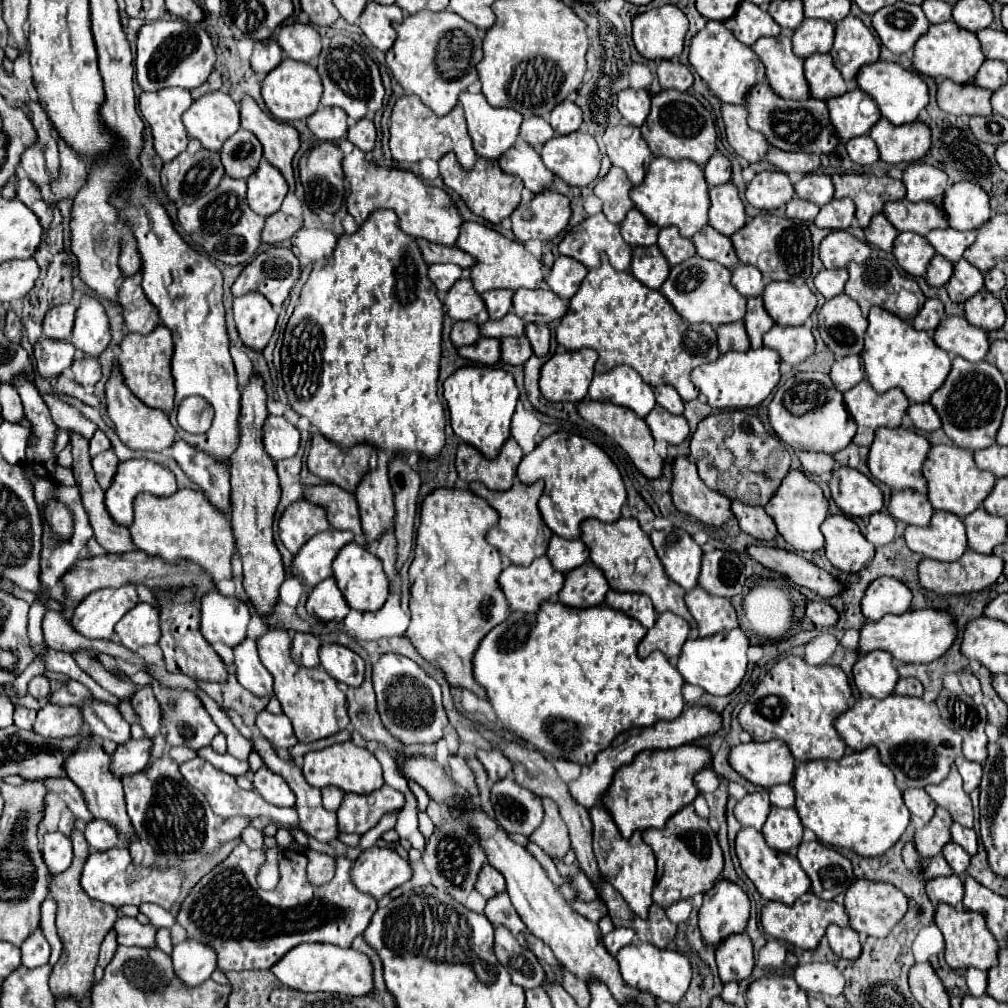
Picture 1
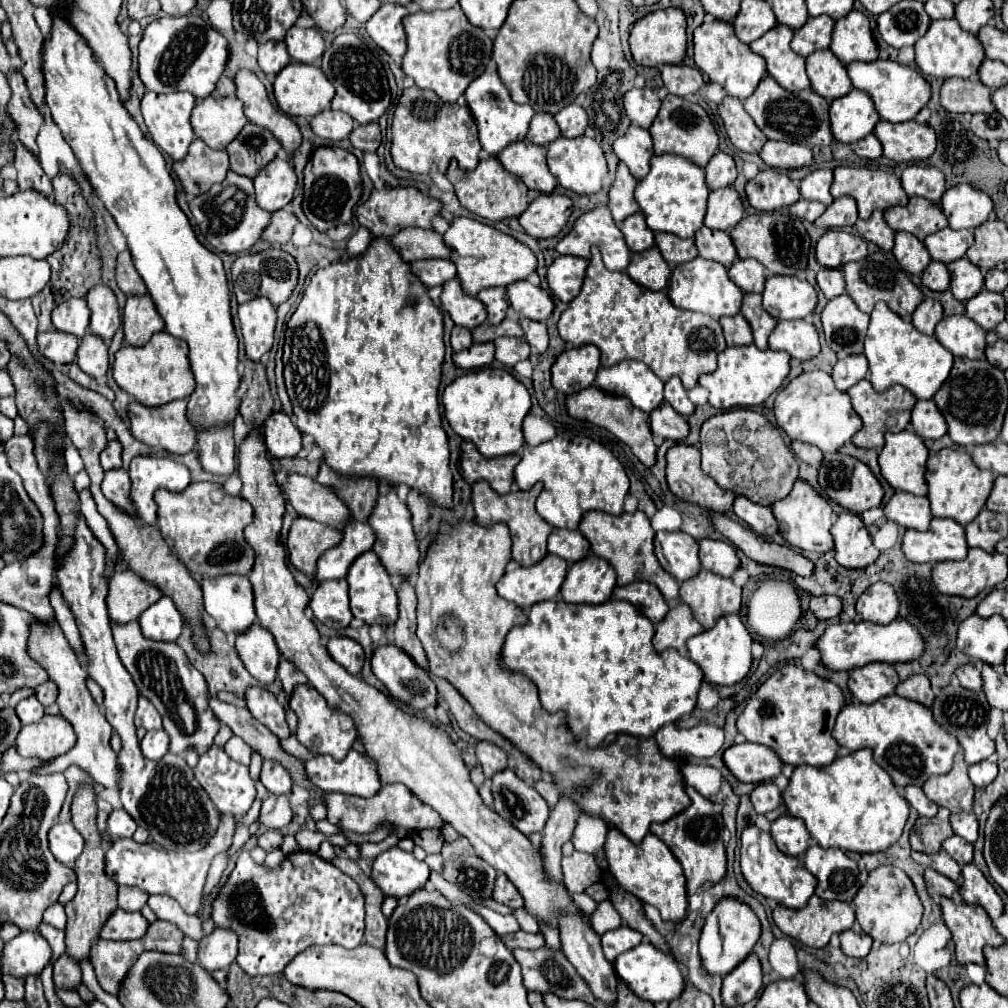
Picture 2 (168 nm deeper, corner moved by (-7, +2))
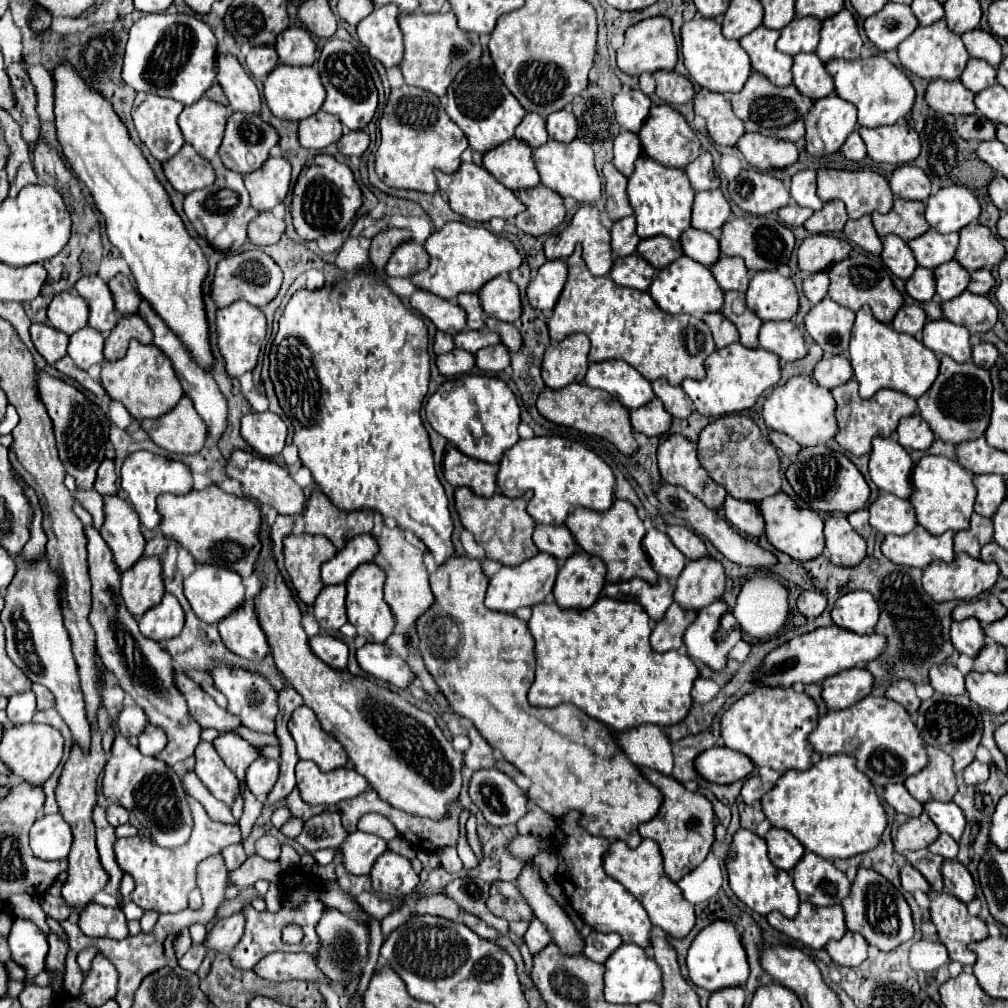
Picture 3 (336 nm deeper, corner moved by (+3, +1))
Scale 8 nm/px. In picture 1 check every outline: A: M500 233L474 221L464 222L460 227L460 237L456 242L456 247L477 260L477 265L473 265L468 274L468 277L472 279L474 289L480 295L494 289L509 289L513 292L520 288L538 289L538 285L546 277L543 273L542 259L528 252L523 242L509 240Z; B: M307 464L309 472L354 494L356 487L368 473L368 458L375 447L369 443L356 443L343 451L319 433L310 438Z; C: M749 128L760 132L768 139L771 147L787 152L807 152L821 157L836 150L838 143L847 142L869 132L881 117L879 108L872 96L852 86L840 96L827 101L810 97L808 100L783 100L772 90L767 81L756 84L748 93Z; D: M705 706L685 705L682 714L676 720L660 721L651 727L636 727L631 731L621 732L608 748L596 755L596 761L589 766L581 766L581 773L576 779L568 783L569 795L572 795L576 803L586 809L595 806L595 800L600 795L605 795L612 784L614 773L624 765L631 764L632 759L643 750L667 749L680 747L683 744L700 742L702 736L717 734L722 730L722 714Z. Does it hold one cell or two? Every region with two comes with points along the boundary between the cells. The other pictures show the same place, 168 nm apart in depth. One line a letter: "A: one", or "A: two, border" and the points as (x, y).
A: one
B: one
C: two, border (826, 101), (829, 120), (835, 134), (841, 140)
D: one

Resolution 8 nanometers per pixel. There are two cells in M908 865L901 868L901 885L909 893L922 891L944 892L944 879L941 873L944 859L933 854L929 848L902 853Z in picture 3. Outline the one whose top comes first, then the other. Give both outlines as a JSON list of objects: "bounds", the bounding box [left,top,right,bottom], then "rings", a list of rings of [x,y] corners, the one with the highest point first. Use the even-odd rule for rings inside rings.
[{"bounds":[902,848,944,892],"rings":[[[929,848],[920,849],[918,851],[907,851],[902,853],[908,864],[920,871],[923,877],[927,879],[932,890],[944,892],[944,879],[941,873],[944,859],[933,854]]]},{"bounds":[901,864,932,894],"rings":[[[910,864],[901,868],[901,885],[903,885],[905,891],[911,894],[914,891],[922,891],[923,893],[932,891],[931,885],[929,885],[927,879]]]}]

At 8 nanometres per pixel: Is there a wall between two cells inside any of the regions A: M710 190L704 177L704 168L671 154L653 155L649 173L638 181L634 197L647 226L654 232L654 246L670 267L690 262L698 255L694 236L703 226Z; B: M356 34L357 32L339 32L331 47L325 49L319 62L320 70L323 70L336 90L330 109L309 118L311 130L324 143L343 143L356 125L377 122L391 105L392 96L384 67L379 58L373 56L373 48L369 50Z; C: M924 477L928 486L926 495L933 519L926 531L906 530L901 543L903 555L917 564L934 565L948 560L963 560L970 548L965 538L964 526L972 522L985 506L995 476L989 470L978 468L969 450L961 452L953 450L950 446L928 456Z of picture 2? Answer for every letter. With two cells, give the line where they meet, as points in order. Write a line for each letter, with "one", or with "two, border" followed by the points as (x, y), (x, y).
A: two, border (654, 233), (656, 231), (667, 231), (680, 237), (693, 238)
B: two, border (329, 109), (346, 113), (356, 124)
C: two, border (933, 517), (950, 517), (963, 526)

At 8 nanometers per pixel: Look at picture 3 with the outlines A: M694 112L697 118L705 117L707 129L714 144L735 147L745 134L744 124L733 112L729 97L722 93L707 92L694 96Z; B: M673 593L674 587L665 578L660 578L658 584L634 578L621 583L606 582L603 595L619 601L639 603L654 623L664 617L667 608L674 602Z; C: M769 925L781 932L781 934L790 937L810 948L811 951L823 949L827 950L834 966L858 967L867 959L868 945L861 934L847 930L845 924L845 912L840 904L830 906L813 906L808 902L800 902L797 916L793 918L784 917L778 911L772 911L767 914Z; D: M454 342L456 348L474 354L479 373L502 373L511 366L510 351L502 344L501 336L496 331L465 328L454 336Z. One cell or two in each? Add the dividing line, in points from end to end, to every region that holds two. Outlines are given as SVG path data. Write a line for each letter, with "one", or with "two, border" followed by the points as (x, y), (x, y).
A: one
B: one
C: two, border (848, 930), (839, 938), (831, 938), (824, 947)
D: two, border (501, 342), (482, 346), (474, 354)

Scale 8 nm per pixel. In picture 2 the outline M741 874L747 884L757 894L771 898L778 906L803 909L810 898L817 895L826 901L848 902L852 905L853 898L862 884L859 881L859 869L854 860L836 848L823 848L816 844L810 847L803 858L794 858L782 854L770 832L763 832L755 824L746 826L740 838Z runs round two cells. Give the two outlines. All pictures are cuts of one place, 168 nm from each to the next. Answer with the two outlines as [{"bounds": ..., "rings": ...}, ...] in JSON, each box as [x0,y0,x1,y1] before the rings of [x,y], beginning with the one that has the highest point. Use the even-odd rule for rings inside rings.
[{"bounds":[740,824,817,910],"rings":[[[755,824],[746,826],[740,838],[741,854],[741,874],[747,884],[757,894],[765,898],[771,898],[778,906],[791,908],[792,910],[803,909],[807,906],[810,898],[815,893],[817,881],[811,872],[807,871],[804,859],[794,858],[787,854],[782,854],[770,832],[763,832]]]},{"bounds":[803,844,862,905],"rings":[[[816,844],[810,845],[803,859],[805,868],[817,881],[814,895],[826,901],[852,905],[855,894],[862,886],[857,878],[860,871],[854,860],[841,850]]]}]

